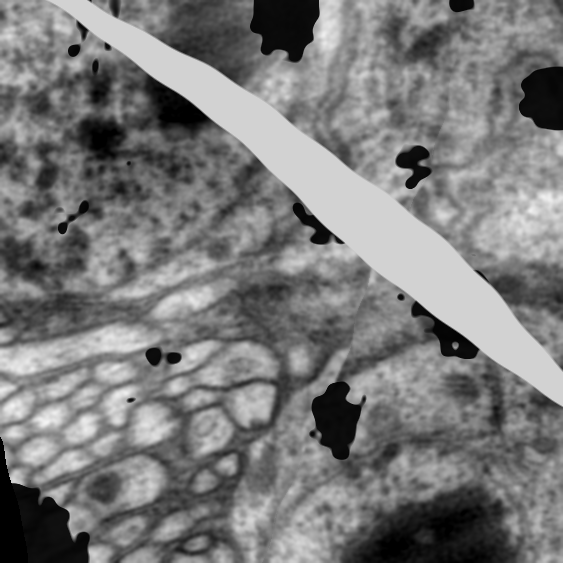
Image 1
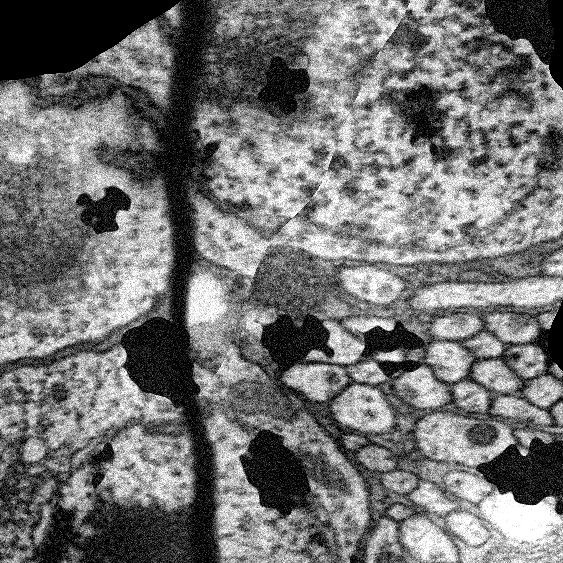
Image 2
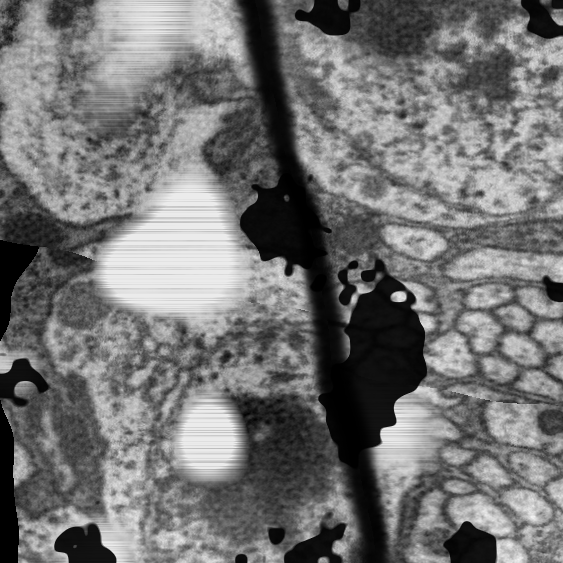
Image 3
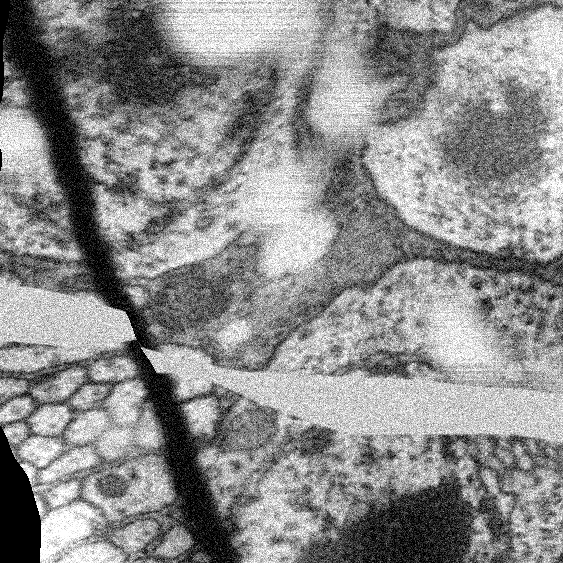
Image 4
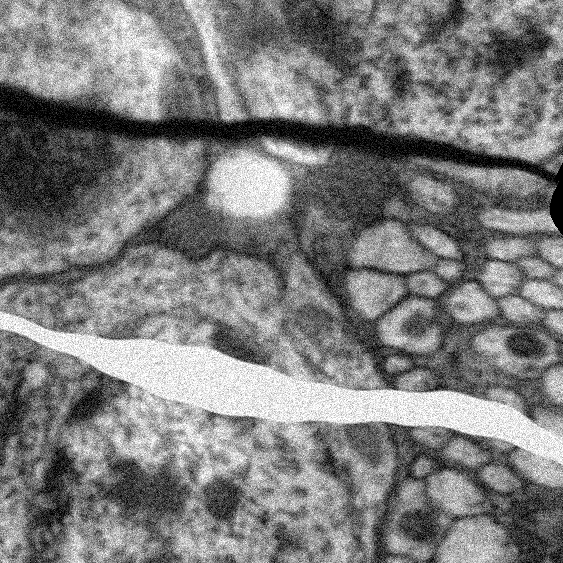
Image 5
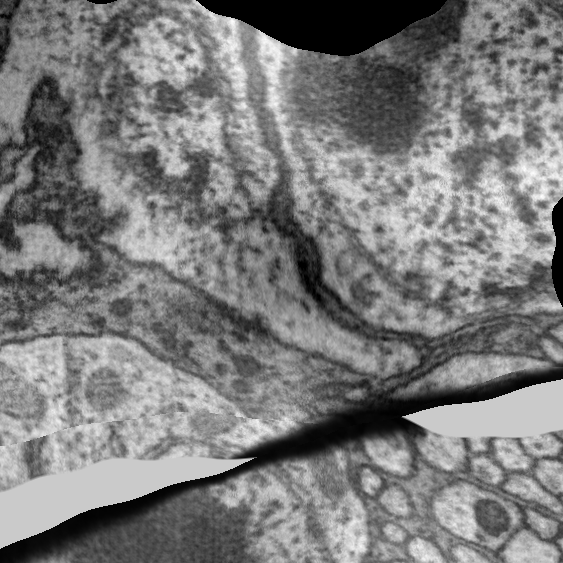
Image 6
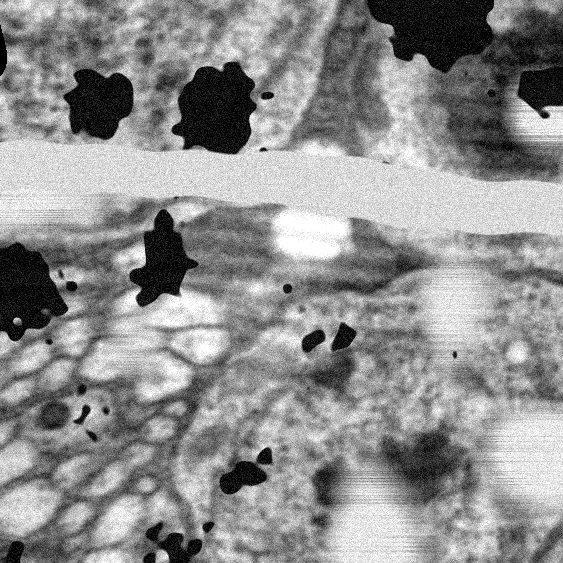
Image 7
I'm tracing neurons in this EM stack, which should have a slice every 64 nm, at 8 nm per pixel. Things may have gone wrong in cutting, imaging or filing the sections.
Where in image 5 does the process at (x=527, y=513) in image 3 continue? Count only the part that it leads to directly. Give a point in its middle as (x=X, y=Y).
(x=499, y=478)

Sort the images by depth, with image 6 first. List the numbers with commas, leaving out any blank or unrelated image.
6, 1, 3, 4, 2, 7, 5

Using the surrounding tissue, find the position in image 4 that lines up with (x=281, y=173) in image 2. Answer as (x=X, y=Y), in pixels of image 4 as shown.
(x=162, y=154)

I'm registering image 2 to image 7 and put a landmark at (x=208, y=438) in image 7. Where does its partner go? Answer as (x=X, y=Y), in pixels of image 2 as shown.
(x=331, y=474)

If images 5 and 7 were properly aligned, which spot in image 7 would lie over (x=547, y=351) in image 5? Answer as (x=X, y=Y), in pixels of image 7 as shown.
(x=27, y=426)

